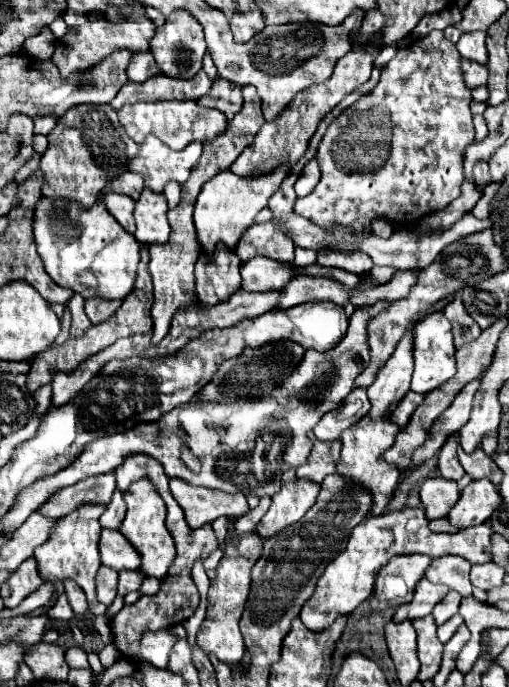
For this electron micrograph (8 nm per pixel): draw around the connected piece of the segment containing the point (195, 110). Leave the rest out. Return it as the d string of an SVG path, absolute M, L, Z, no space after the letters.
M157 101L157 103L129 103L119 111L119 121L135 143L143 143L147 135L159 137L167 147L181 151L191 141L213 141L227 127L227 117L217 109L207 109L195 101Z

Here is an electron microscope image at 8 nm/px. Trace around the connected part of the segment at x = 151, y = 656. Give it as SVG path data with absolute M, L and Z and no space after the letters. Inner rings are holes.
M175 625L171 629L145 633L141 637L141 649L137 653L137 661L153 663L155 667L165 669L167 667L167 657L171 653L171 647L175 645L177 637L185 637L183 625Z

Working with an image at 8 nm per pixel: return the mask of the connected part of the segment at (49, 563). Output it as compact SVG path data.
M83 505L81 509L57 519L57 525L53 527L53 533L49 535L49 541L35 549L35 557L39 563L41 577L47 581L65 581L65 579L77 581L77 585L87 595L91 615L105 615L107 613L107 607L97 599L97 593L95 593L95 575L101 567L101 559L99 559L101 525L99 525L99 517L103 511L105 511L105 505Z

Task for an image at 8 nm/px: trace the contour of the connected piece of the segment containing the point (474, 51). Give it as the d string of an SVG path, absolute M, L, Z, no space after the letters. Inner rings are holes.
M463 33L457 41L457 51L463 59L477 61L481 65L487 63L487 49L485 49L485 33Z

